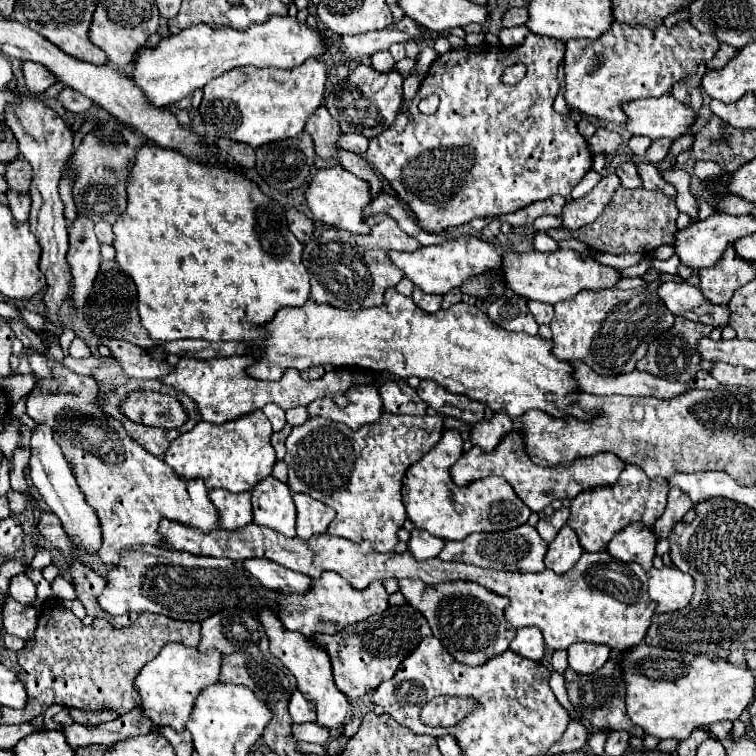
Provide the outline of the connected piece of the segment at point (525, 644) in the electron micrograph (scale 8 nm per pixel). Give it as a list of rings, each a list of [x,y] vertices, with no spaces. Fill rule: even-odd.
[[[535,626],[529,628],[521,628],[517,630],[517,636],[513,638],[511,646],[509,646],[515,654],[521,654],[533,662],[539,662],[545,654],[545,642],[541,632]]]

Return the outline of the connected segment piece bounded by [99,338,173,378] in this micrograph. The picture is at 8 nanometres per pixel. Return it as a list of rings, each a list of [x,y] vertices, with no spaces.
[[[101,338],[99,341],[109,346],[111,354],[117,357],[127,378],[163,378],[173,370],[165,360],[155,360],[147,354],[145,348],[139,348],[125,340]]]

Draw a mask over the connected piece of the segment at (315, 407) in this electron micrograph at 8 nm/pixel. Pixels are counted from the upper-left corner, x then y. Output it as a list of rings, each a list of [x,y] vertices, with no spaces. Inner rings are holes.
[[[353,386],[347,396],[349,396],[347,408],[337,408],[333,400],[315,400],[313,404],[307,406],[309,414],[343,422],[351,430],[375,424],[383,414],[383,404],[377,386]]]

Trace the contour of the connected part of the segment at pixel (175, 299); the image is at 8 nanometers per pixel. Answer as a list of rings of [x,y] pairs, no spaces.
[[[141,146],[137,152],[137,162],[133,166],[133,176],[129,176],[129,206],[125,214],[119,216],[117,224],[113,226],[115,232],[115,250],[117,250],[117,262],[121,268],[133,278],[137,286],[137,298],[139,298],[139,316],[141,324],[149,330],[149,336],[153,340],[171,342],[171,340],[185,340],[185,338],[199,338],[199,340],[233,340],[233,342],[257,342],[267,336],[265,324],[277,314],[277,310],[285,306],[303,306],[309,300],[309,274],[305,270],[305,264],[301,260],[303,256],[303,244],[291,234],[285,212],[277,200],[271,200],[265,196],[255,182],[251,182],[247,176],[243,176],[239,170],[231,168],[205,168],[203,164],[197,164],[185,156],[181,156],[175,150],[167,150],[161,146]]]

